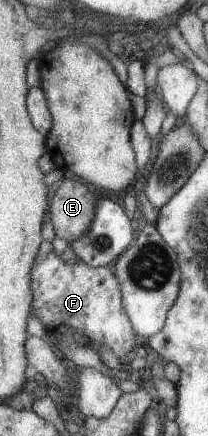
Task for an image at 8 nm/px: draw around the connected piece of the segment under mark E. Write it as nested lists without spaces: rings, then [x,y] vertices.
[[[63,180],[49,203],[49,221],[55,237],[64,240],[67,245],[79,239],[93,223],[97,201],[99,199],[95,199],[83,183]]]

